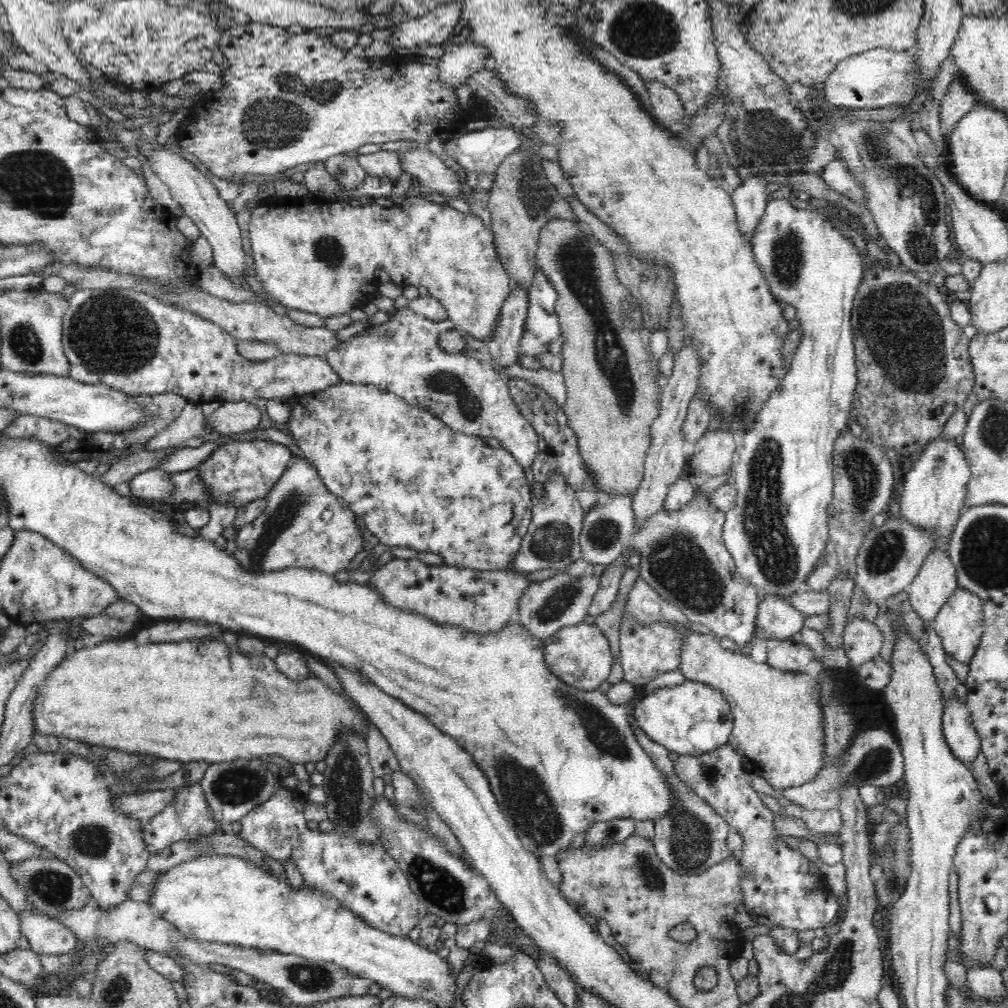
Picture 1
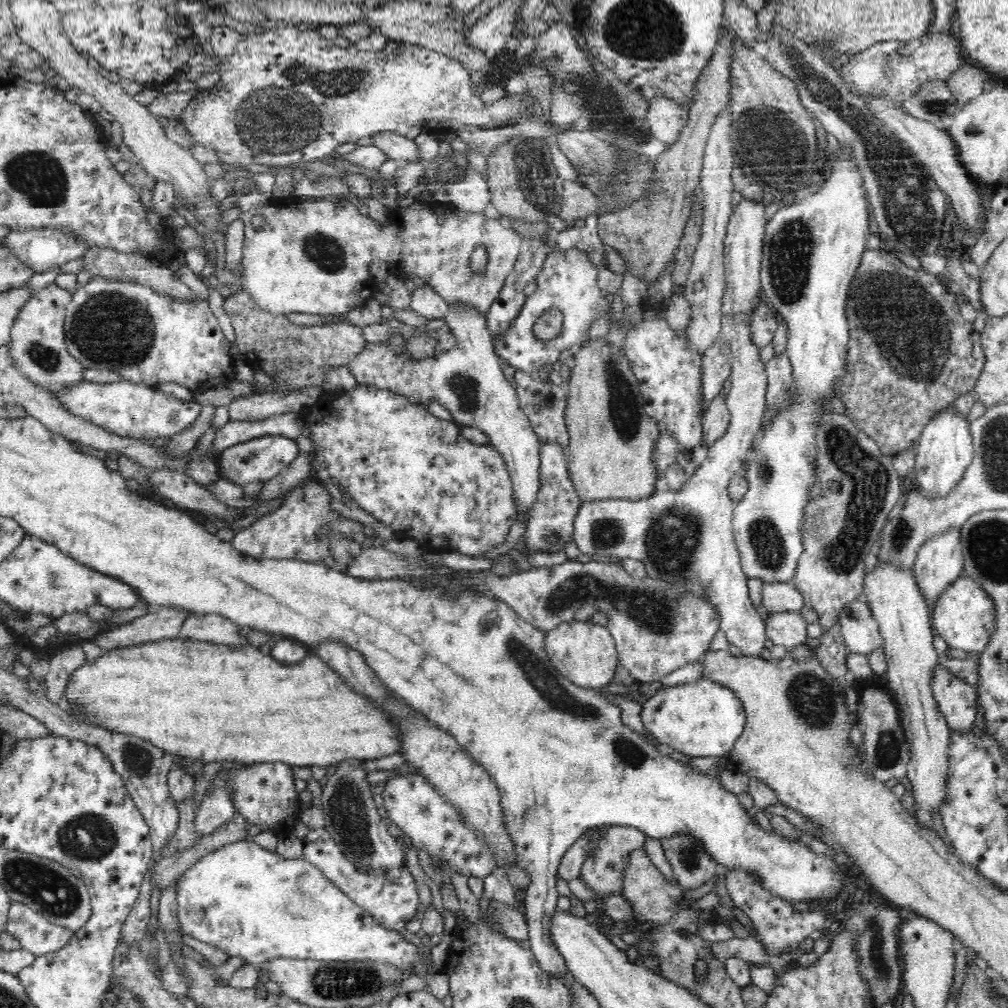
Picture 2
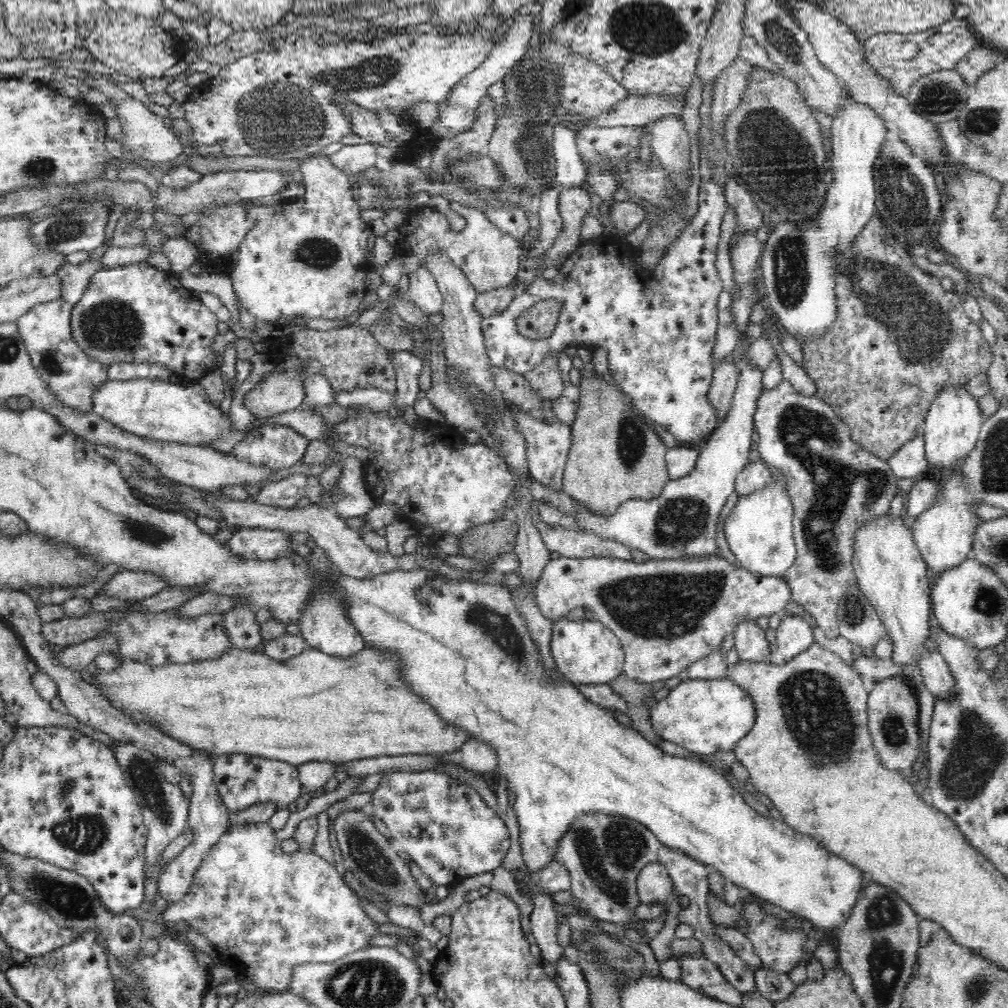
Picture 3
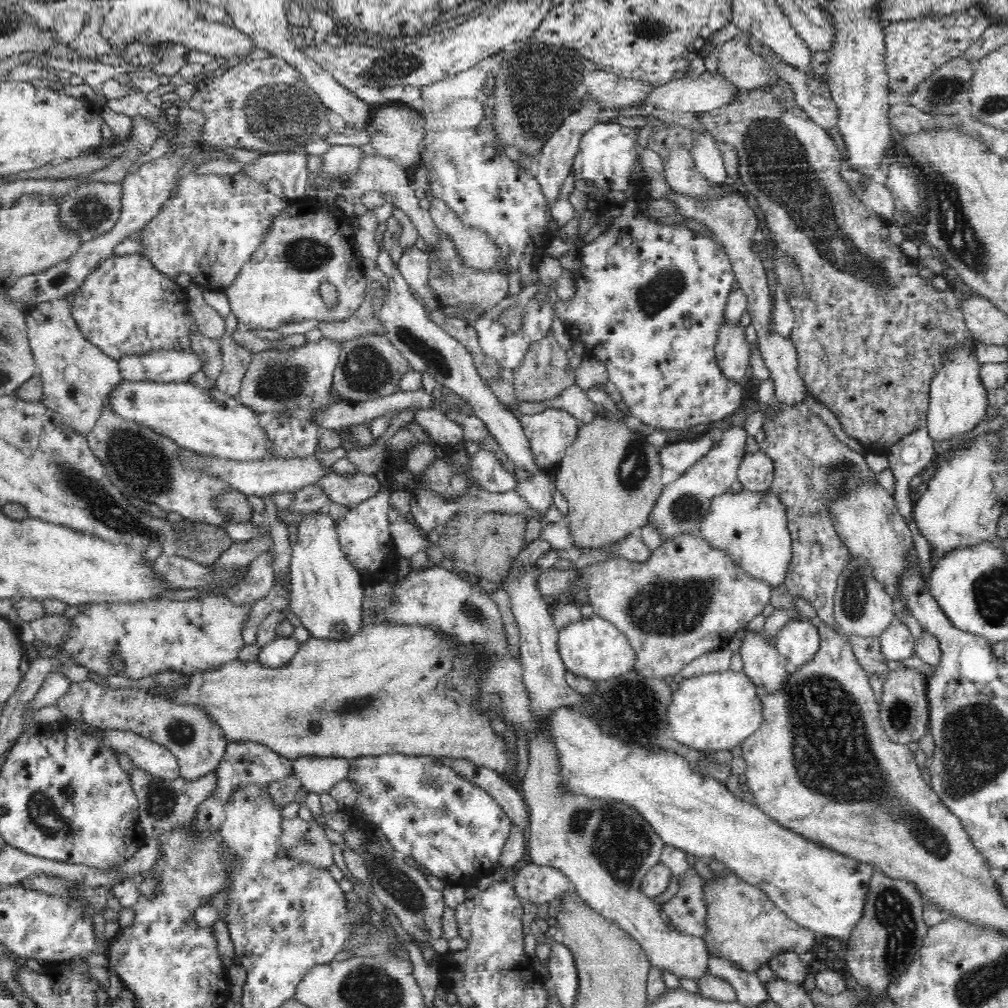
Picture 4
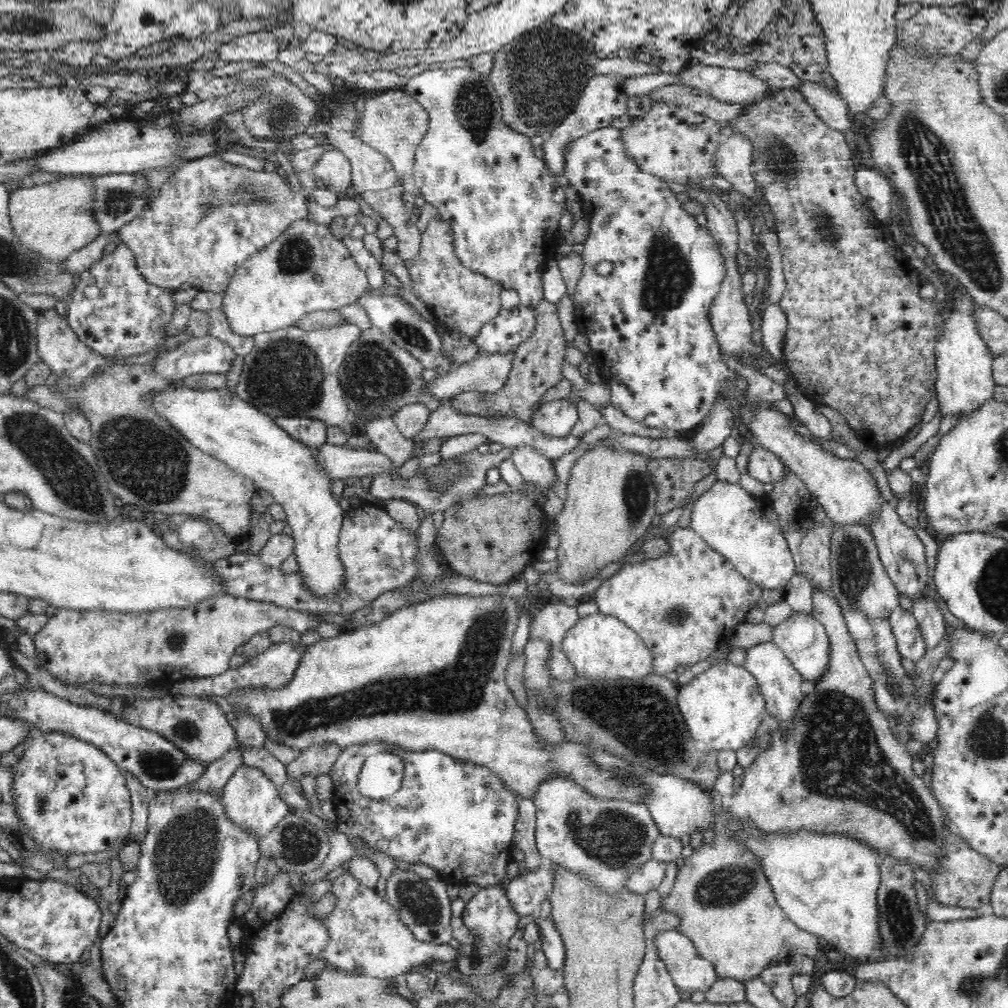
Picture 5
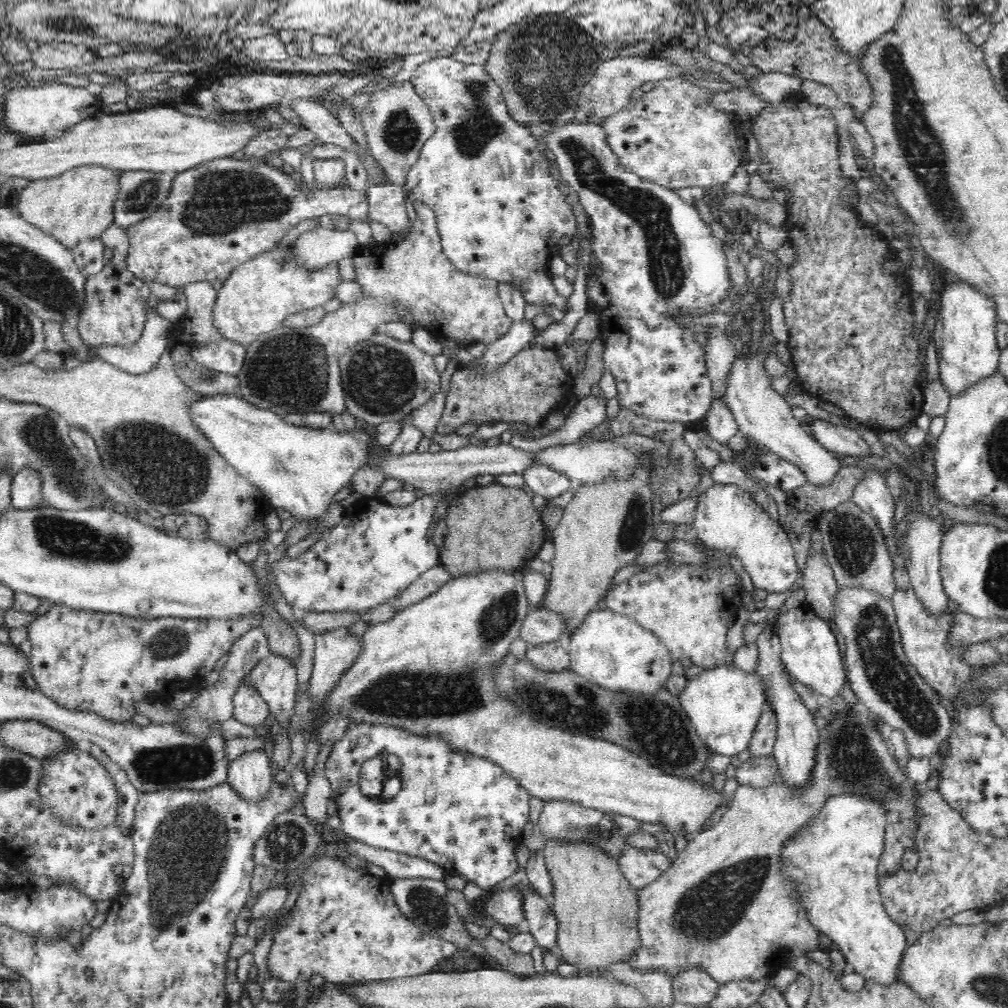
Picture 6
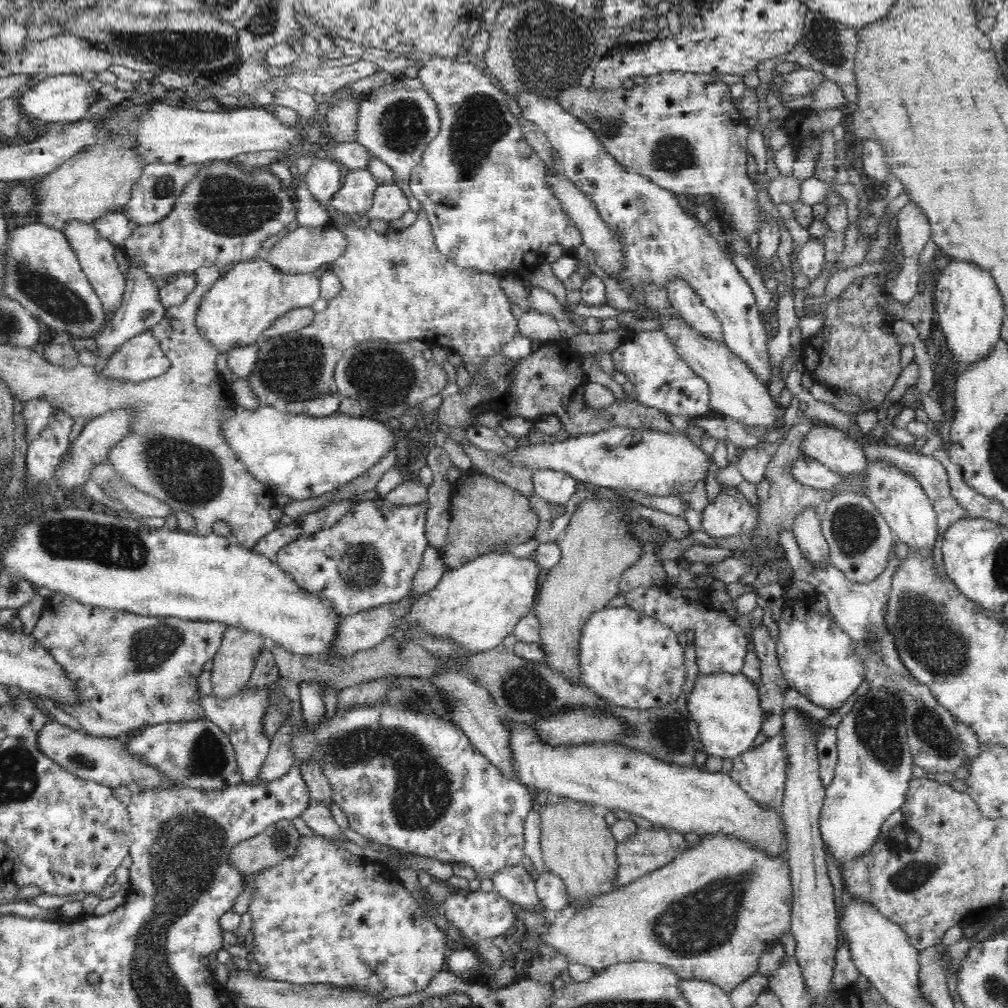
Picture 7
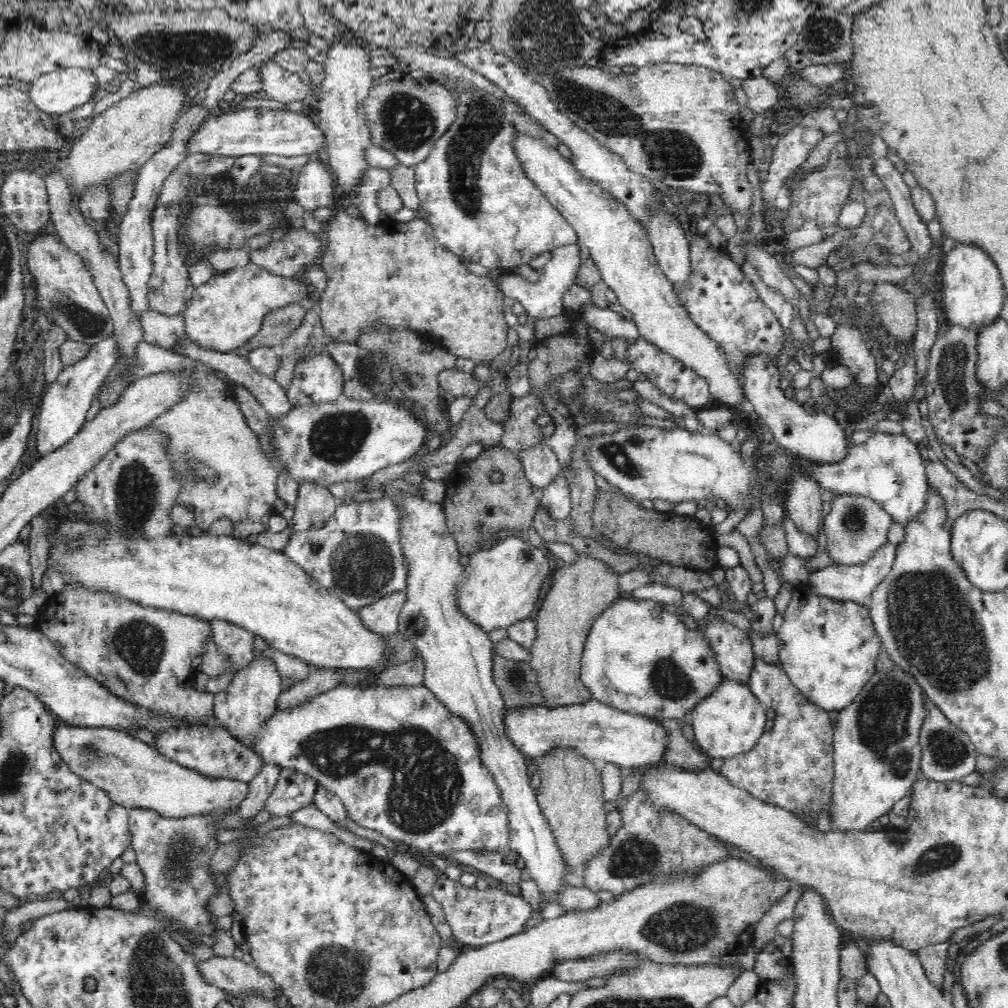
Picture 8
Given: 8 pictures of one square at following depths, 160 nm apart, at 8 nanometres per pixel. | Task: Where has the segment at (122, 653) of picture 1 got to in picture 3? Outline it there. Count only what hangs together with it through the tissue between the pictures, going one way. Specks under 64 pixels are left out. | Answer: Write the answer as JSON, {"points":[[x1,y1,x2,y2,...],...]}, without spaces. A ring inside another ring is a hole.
{"points":[[370,646,350,656,330,655,320,649,304,649,301,653,291,656,288,660,278,662,266,656,263,652,252,652,252,649,234,648,226,652,222,658,216,660,202,660,188,664,166,664,162,667,147,666,134,662,129,658,121,657,120,663,114,670,106,672,97,669,93,675,93,683,97,684,100,692,106,692,106,698,112,706,128,713,136,721,146,721,150,725,162,730,162,732,174,737,174,739,196,750,206,749,211,756,216,758,221,754,244,753,260,755,267,759,276,759,298,766,310,761,348,762,361,758,374,758,374,756,402,756,407,754,452,754,458,752,472,735,462,727,448,723,434,705,424,700,420,694,410,690,410,684,404,680,404,663,398,651,386,651,386,649]]}

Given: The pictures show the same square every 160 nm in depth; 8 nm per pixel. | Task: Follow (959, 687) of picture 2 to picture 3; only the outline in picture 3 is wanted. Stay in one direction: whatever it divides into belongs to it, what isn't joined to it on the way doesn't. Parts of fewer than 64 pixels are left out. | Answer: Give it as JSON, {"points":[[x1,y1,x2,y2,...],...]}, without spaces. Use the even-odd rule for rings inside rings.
{"points":[[923,649,918,660,921,676,928,691,934,697,949,697,953,689,953,678,945,658,936,650]]}

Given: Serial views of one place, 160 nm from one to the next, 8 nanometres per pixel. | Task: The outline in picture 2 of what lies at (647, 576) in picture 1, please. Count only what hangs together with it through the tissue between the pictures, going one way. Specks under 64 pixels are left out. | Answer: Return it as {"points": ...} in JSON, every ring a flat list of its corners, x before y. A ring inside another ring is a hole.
{"points":[[742,200,733,208,729,218,725,238,725,275,727,283,721,308,721,336,730,345,733,356,731,366,731,388,726,404,731,415,726,430,711,444,708,445,708,454,702,465,694,470,694,474,677,489,668,489,666,492,656,491,652,497,641,500,598,500,582,502,578,506,578,514,574,518,573,537,579,551,587,556,592,554,612,554,618,559,634,558,644,562,648,576,659,580,675,583,680,581,686,589,696,595,706,595,712,605,720,613,721,631,726,633,728,642,740,649,744,656,760,657,767,640,767,626,765,619,756,612,756,606,748,595,748,577,741,570,741,561,736,542,732,533,732,518,735,508,733,498,730,497,728,486,730,480,741,474,742,464,746,456,753,449,754,438,758,430,763,427,762,417,766,410,765,396,767,393,768,373,765,363,762,362,758,345,752,338,752,322,754,310,758,308,762,297,762,268,763,244,767,219,764,204,751,200]]}

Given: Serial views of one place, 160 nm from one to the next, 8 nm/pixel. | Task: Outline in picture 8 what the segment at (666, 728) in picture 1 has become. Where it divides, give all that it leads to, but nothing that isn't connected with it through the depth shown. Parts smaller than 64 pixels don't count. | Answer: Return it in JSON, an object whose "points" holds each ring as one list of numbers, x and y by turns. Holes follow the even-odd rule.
{"points":[[726,678,708,698,702,700,689,717,699,748,712,759,743,756,758,744,764,734,767,708,763,707,749,685]]}

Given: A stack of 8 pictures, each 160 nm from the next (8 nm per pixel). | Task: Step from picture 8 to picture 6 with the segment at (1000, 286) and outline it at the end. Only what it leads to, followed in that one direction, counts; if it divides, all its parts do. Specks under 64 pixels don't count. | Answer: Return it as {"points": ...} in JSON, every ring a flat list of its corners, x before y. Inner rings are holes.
{"points":[[964,279,944,285,933,334,939,360,939,376,951,395,965,391,978,379,990,376,999,368,1001,350,996,335,997,318,996,301,976,285]]}

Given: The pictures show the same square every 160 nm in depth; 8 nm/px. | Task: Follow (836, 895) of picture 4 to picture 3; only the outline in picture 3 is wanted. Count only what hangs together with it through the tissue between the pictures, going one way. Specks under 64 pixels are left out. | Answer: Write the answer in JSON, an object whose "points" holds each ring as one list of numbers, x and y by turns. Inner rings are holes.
{"points":[[399,570,388,572,376,576,375,578,356,579,344,574,339,575,340,595,348,603,348,615,356,624,358,631,365,638,366,648,377,646,377,648,386,649,386,651,398,651,402,657,404,666,410,666,410,682,418,692,426,698,428,703,436,707,436,711,448,721,458,727,462,727,472,735,472,738,479,741,492,743,500,755,500,764,492,775,495,781,500,777,505,777,508,781,507,790,512,790,514,796,514,808,518,815,518,824,520,827,520,844,522,845,522,856,524,864,529,872,537,871,546,863,550,863,551,850,555,842,563,835,563,832,569,827,569,824,580,814,598,811,610,813,613,815,622,815,632,817,632,819,644,824,657,837,660,842,675,851,681,852,704,863,708,867,714,867,719,870,725,878,729,878,739,886,739,888,760,899,761,901,780,906,794,914,798,919,803,919,805,923,814,924,820,930,834,930,842,928,846,920,850,918,852,910,856,906,857,900,862,892,862,878,866,874,862,869,850,864,847,860,828,852,821,844,818,844,811,836,802,834,790,828,781,819,774,817,762,816,743,799,742,794,736,790,723,774,710,765,700,761,692,761,688,757,680,757,666,754,659,747,646,740,640,733,622,725,610,710,600,707,590,702,585,696,579,693,574,683,569,681,564,684,555,686,551,680,543,673,543,668,539,664,539,654,536,645,530,641,530,633,525,625,524,619,518,614,514,601,511,599,510,587,506,583,490,583,490,581,472,581,457,580,457,578,447,578,435,570]]}

